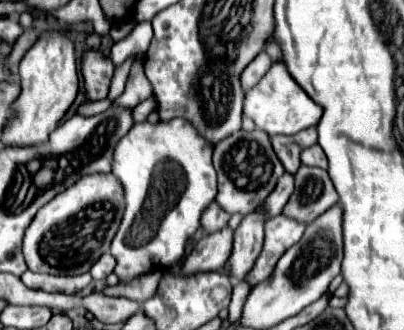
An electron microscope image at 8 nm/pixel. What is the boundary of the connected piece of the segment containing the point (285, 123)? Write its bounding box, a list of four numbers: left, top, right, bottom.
[244,62,322,136]

